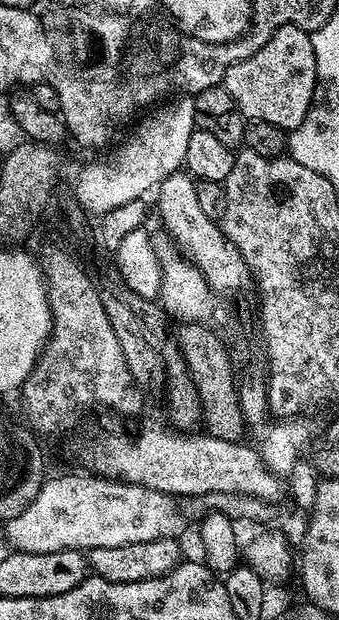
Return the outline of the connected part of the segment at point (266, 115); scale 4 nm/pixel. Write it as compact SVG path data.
M294 25L276 29L259 51L228 69L223 82L223 88L250 122L271 123L286 131L297 129L303 123L316 86L315 47L310 30Z

